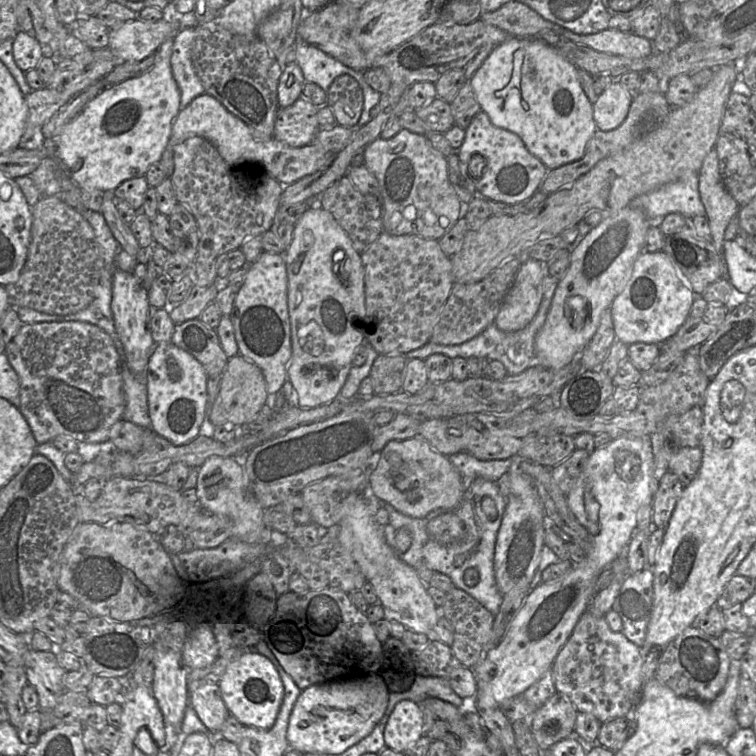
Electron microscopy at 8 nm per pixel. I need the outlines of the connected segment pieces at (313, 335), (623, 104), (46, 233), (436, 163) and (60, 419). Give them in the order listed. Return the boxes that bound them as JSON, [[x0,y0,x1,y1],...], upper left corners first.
[[284,207,366,408],[593,79,635,131],[6,196,104,315],[363,128,462,240],[5,321,126,444]]

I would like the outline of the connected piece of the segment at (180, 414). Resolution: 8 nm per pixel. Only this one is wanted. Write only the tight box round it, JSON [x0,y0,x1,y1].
[147,342,209,445]

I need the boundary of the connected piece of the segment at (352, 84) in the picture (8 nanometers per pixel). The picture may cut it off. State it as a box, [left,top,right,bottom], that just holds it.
[326,74,364,128]

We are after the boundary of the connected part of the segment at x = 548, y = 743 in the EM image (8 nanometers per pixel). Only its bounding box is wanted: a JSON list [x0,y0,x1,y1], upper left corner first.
[532,693,578,749]

